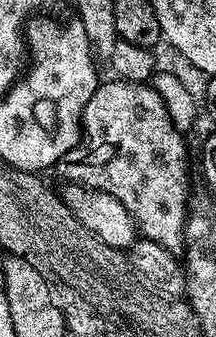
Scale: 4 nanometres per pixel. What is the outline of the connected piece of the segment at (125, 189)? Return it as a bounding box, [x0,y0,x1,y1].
[56,80,192,238]

